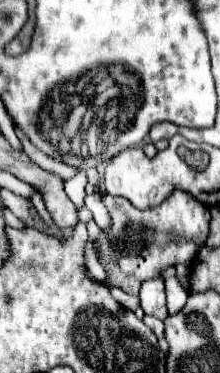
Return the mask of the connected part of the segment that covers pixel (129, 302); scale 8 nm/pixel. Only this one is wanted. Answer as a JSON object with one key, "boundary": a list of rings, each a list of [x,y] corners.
{"boundary":[[[114,287],[114,289],[112,289],[112,297],[114,297],[122,307],[132,309],[132,311],[134,311],[134,307],[140,303],[140,299],[138,299],[138,297],[128,295],[128,293],[124,293],[124,291],[122,291],[122,289],[118,289],[118,287]]]}

